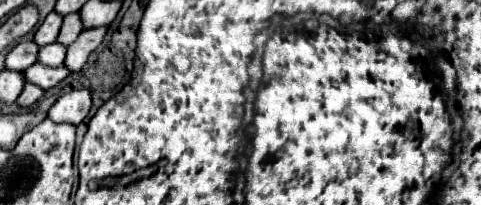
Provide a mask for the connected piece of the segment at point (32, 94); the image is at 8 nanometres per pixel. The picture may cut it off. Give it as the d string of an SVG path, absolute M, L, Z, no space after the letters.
M26 84L24 90L22 90L22 94L18 96L16 102L18 102L20 106L32 106L34 102L40 100L42 94L44 94L44 90L42 90L40 86L36 86L36 84Z

